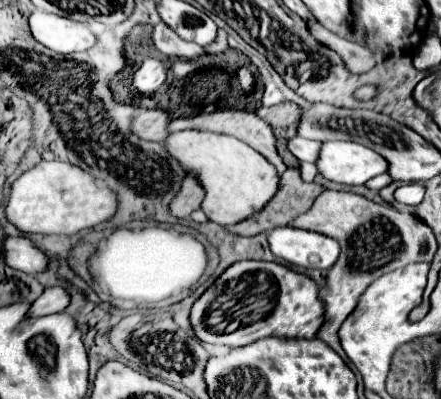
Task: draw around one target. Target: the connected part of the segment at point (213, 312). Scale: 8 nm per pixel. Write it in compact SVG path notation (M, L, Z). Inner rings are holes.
M237 261L229 265L215 283L205 289L205 293L193 303L189 315L191 327L197 339L205 343L221 343L229 347L243 347L263 337L295 337L295 339L311 339L315 337L319 325L323 323L323 303L317 297L317 285L305 275L293 273L291 269L279 263L267 261Z

